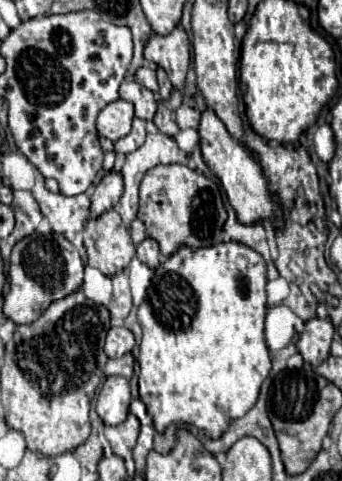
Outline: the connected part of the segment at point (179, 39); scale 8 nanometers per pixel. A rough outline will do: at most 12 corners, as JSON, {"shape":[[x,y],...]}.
{"shape":[[178,25],[150,33],[144,57],[164,67],[180,89],[190,65],[190,41]]}

